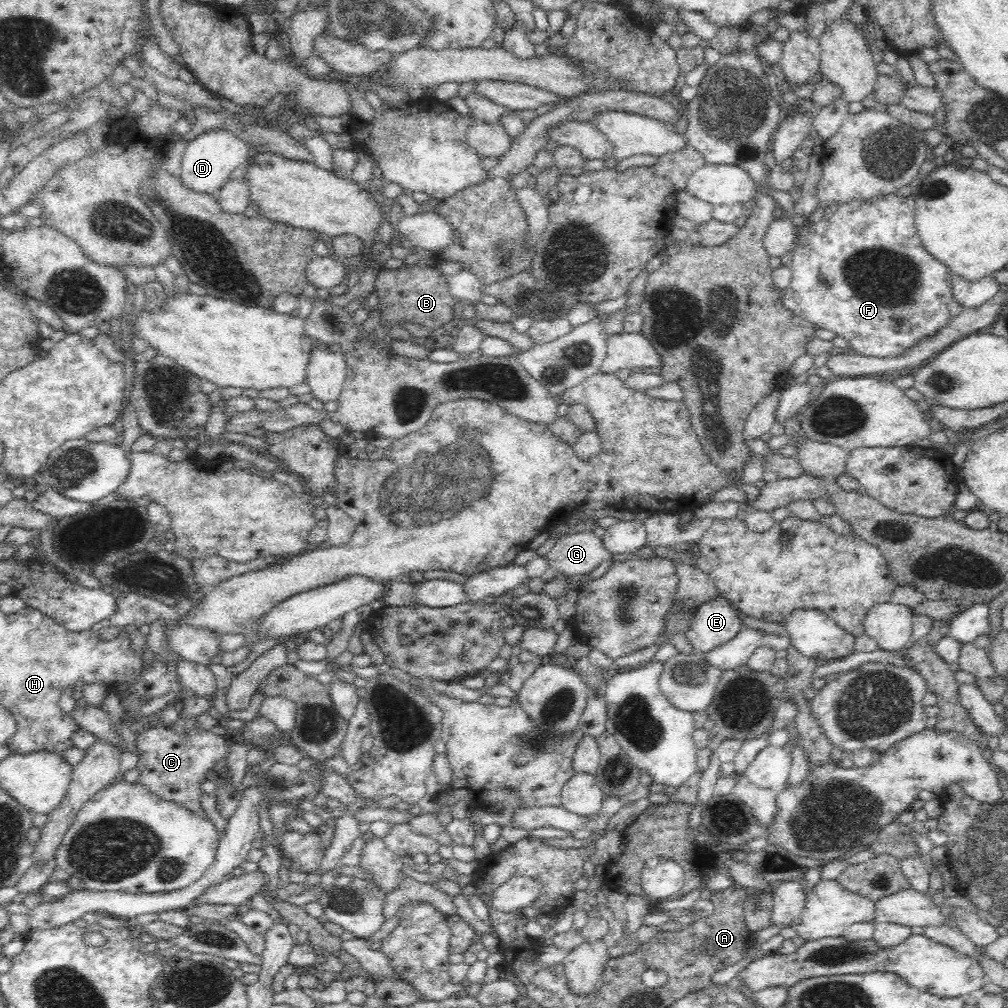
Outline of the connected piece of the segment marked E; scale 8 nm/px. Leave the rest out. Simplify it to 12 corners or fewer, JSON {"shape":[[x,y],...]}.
{"shape":[[723,596],[702,603],[686,636],[707,653],[742,632]]}

